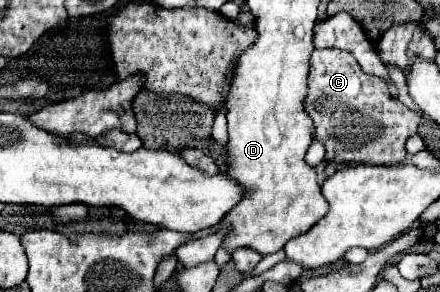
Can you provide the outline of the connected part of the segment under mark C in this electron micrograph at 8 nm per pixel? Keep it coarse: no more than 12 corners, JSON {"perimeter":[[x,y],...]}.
{"perimeter":[[315,49],[325,161],[393,165],[421,115],[349,51]]}

